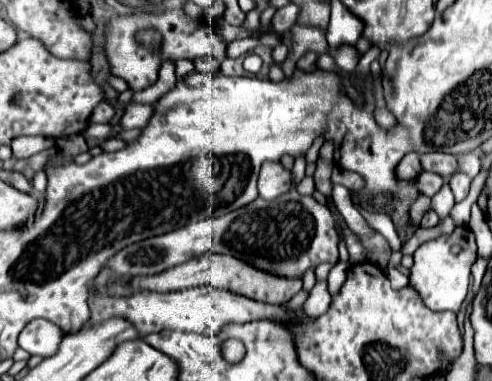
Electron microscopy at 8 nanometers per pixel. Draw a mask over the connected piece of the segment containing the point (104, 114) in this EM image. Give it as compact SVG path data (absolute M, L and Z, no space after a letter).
M99 102L95 106L95 110L91 112L91 122L109 122L113 118L113 114L115 114L115 110L113 110L111 104Z

